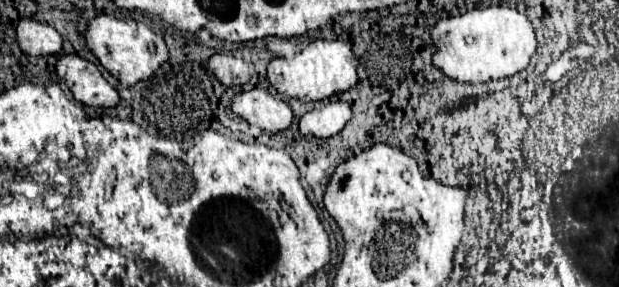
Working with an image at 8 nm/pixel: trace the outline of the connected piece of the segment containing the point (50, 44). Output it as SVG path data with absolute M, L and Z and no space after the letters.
M33 19L19 21L17 43L27 55L55 55L63 45L57 29Z

